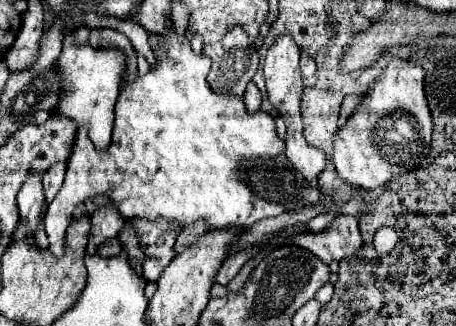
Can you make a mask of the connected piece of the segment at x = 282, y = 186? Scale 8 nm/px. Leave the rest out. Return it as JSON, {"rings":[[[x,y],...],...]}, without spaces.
{"rings":[[[175,27],[159,33],[165,47],[165,59],[157,59],[155,67],[145,73],[145,79],[123,81],[121,95],[115,105],[115,127],[111,145],[105,151],[97,151],[93,141],[87,137],[87,129],[81,127],[75,135],[71,155],[67,159],[67,173],[61,191],[47,207],[45,229],[49,237],[49,251],[53,255],[63,253],[65,229],[71,221],[75,205],[99,193],[109,195],[123,217],[141,219],[177,219],[179,223],[193,223],[205,219],[209,229],[223,227],[251,227],[265,217],[277,217],[283,211],[299,209],[303,205],[321,199],[319,189],[311,187],[301,175],[295,173],[285,157],[285,143],[277,137],[275,119],[265,113],[249,113],[243,99],[231,93],[215,93],[207,83],[211,59],[197,55],[191,49],[187,35],[179,35]]]}

